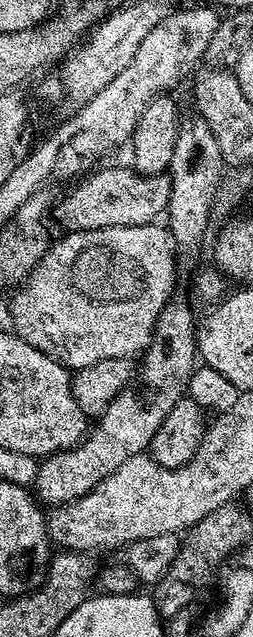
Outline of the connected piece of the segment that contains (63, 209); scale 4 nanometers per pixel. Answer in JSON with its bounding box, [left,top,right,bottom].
[52,167,170,233]

